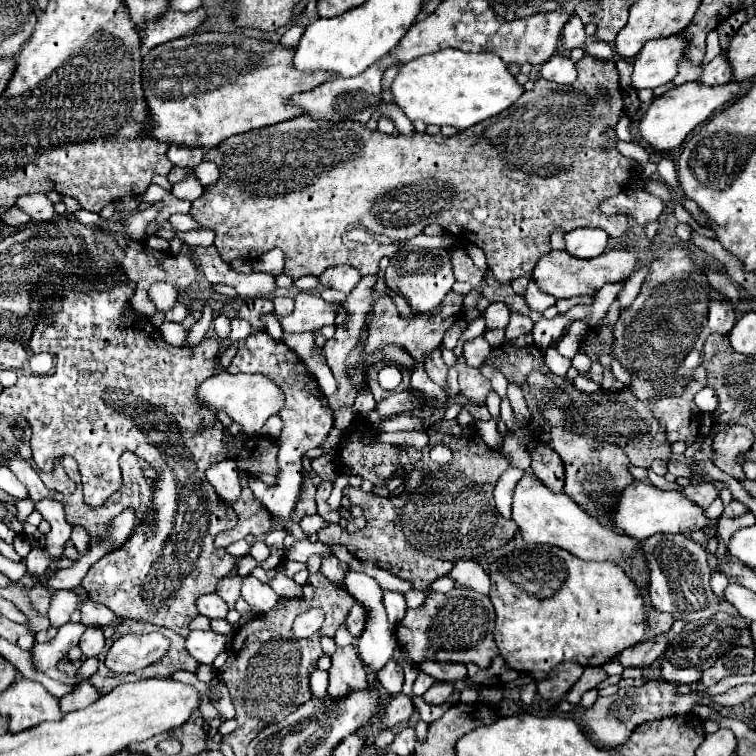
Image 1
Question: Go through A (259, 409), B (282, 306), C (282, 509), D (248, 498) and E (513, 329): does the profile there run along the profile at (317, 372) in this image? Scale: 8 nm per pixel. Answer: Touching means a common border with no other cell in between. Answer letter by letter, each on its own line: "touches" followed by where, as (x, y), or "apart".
A: apart
B: apart
C: touches (314, 379)
D: apart
E: apart

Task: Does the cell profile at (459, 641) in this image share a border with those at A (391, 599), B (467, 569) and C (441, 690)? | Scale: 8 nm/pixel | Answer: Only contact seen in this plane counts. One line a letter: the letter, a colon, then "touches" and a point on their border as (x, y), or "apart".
A: touches (403, 617)
B: touches (472, 589)
C: apart

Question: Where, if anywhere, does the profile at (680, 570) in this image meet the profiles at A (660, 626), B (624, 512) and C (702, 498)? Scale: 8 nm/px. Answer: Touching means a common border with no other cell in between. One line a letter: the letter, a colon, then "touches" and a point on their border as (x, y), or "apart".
A: touches (664, 612)
B: touches (665, 532)
C: apart

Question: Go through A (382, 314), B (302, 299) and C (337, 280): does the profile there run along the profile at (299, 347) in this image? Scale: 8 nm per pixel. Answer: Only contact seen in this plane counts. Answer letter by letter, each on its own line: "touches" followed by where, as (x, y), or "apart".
A: apart
B: touches (298, 331)
C: apart

